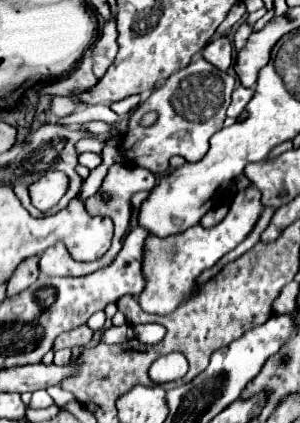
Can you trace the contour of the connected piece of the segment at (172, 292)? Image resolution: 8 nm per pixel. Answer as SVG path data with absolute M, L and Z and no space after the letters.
M250 185L236 193L228 215L208 231L202 225L194 225L184 233L168 237L148 235L148 245L144 245L144 277L148 277L148 285L144 285L144 293L140 293L138 297L140 307L146 313L156 315L172 313L184 301L184 297L188 297L196 289L196 277L204 269L210 269L222 255L232 251L236 245L240 245L240 241L248 237L248 233L260 219L260 211L264 211L264 205L260 203L260 191Z

